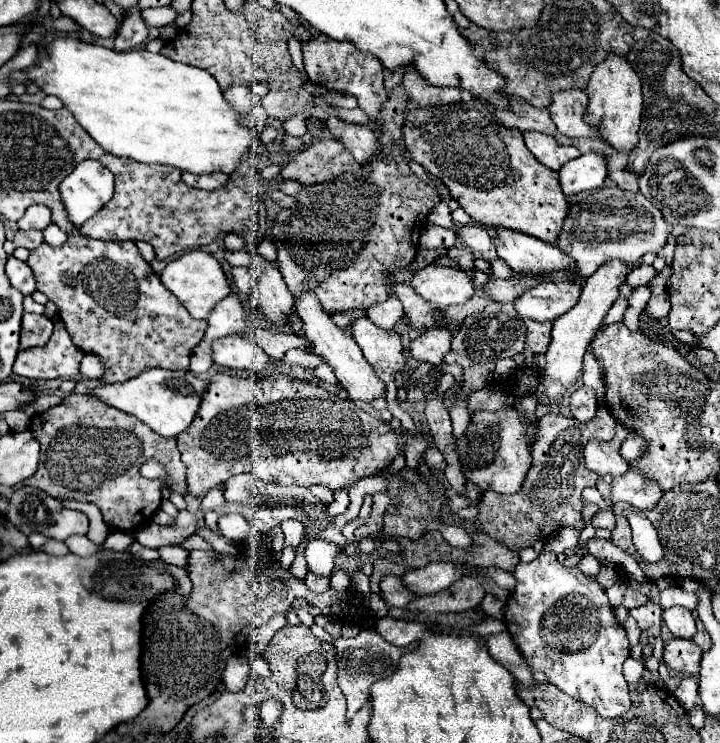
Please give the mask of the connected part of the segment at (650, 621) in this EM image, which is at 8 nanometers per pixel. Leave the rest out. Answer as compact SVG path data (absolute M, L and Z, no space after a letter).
M647 602L645 606L633 608L631 616L637 620L637 624L641 628L643 642L647 642L647 638L659 636L659 628L661 628L661 606L659 604Z

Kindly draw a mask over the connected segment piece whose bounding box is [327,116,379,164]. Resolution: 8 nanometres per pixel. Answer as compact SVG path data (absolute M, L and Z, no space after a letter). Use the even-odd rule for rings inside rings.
M329 118L327 128L331 136L341 142L359 164L365 164L379 152L379 142L375 142L375 134L369 126L363 124L347 124L339 118Z

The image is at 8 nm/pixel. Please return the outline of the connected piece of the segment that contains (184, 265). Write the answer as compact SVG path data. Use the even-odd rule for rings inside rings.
M193 250L193 252L187 252L175 260L171 260L163 272L159 274L159 280L163 282L163 286L177 296L177 300L187 308L187 312L193 316L193 318L207 318L209 312L213 310L213 306L223 300L225 296L231 294L229 290L229 284L227 284L227 278L223 274L223 268L221 264L207 252L201 252L201 250Z

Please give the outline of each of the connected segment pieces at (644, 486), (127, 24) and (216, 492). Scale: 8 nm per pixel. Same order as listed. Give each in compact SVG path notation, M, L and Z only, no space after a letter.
M629 468L623 476L613 478L613 492L611 504L623 500L639 510L653 510L657 500L663 496L659 484L651 484L651 480L643 480L635 468Z
M139 8L125 10L125 18L115 36L115 50L129 50L141 46L149 34L149 28L143 24Z
M213 488L207 492L207 496L203 498L203 510L215 510L219 508L221 504L225 504L225 498L223 498L223 492L219 488Z

